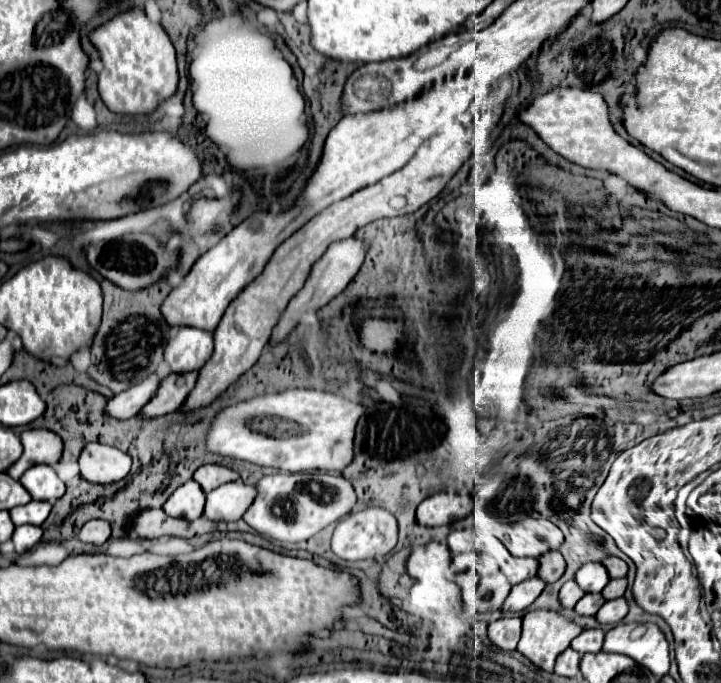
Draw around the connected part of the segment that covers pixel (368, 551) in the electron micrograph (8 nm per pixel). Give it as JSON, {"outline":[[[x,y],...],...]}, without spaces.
{"outline":[[[367,507],[357,513],[345,515],[331,537],[331,551],[345,559],[345,561],[357,561],[357,559],[373,559],[387,555],[397,543],[397,521],[395,517],[383,509],[383,507]]]}

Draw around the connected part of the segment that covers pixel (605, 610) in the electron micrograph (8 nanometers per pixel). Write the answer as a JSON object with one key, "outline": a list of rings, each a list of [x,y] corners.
{"outline":[[[613,599],[613,601],[605,601],[605,605],[599,609],[599,613],[595,615],[597,621],[601,625],[615,625],[619,621],[623,621],[623,617],[627,615],[627,601],[621,599]]]}

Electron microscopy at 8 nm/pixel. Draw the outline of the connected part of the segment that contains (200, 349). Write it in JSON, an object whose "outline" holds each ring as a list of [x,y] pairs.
{"outline":[[[177,327],[165,347],[165,361],[171,371],[185,373],[189,369],[201,369],[209,353],[213,353],[213,331]]]}

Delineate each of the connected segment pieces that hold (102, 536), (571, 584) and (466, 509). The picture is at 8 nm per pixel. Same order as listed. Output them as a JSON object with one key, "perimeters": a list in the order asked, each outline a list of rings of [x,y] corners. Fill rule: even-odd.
{"perimeters":[[[[101,519],[87,521],[79,531],[81,543],[91,543],[91,545],[97,545],[97,547],[103,545],[109,537],[111,537],[111,527],[109,527],[107,521],[101,521]]],[[[571,579],[571,581],[563,583],[563,587],[561,587],[561,591],[559,591],[559,601],[561,601],[561,605],[563,605],[563,607],[573,609],[573,607],[575,607],[575,603],[577,603],[583,595],[585,595],[585,593],[583,593],[583,589],[581,589],[581,587],[577,587],[577,583]]],[[[435,493],[421,501],[417,507],[417,521],[427,527],[449,525],[457,519],[463,519],[471,513],[473,503],[469,495],[457,493]]]]}

